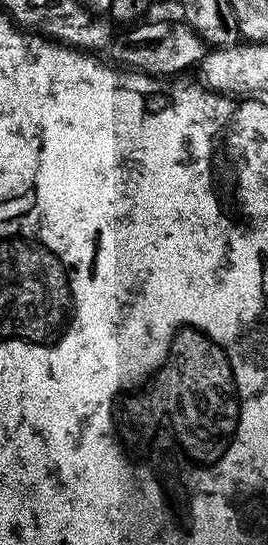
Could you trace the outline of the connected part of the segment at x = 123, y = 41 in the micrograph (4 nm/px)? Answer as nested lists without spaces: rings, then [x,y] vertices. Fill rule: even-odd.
[[[168,20],[141,22],[115,37],[106,52],[113,65],[133,72],[144,72],[147,76],[157,78],[176,78],[187,68],[195,69],[200,59],[210,50],[204,39],[186,23],[171,24]],[[149,23],[149,24],[148,24]]]

